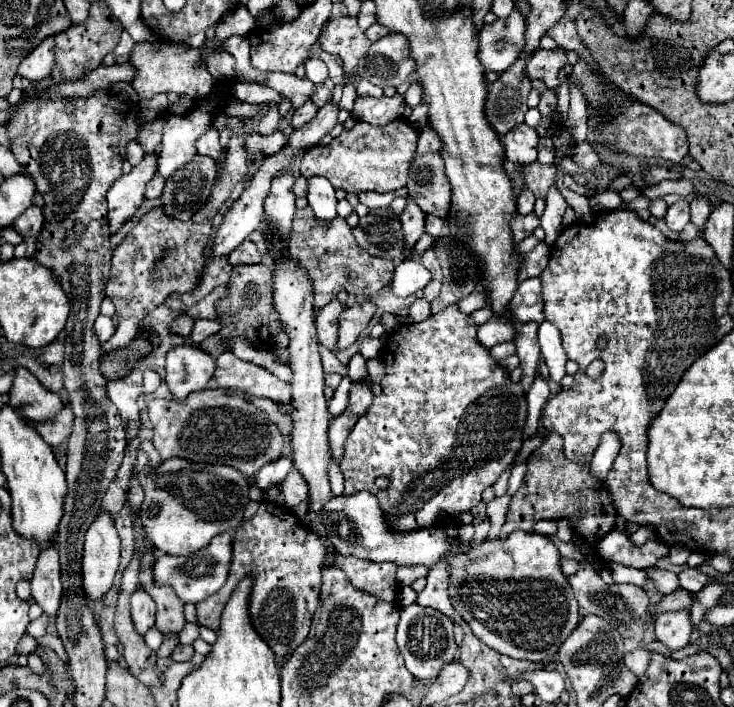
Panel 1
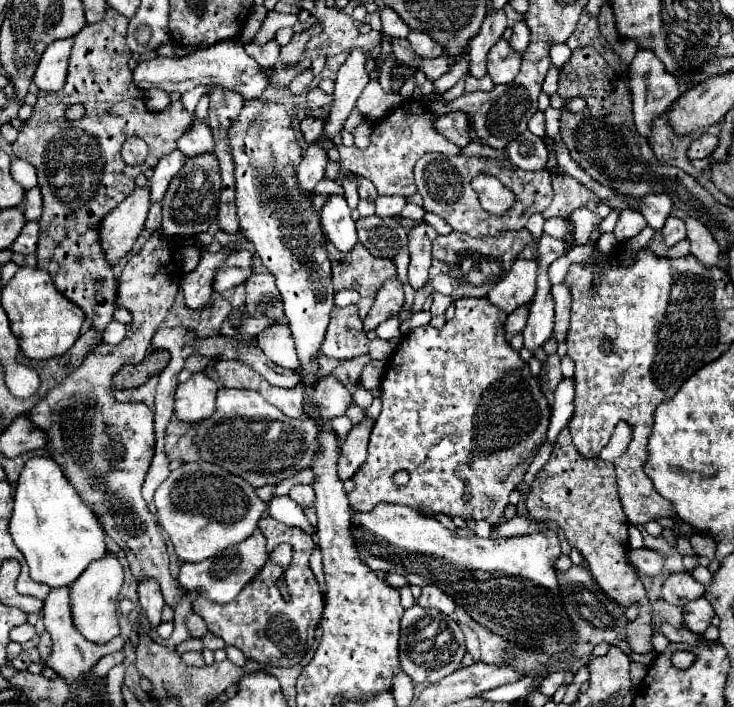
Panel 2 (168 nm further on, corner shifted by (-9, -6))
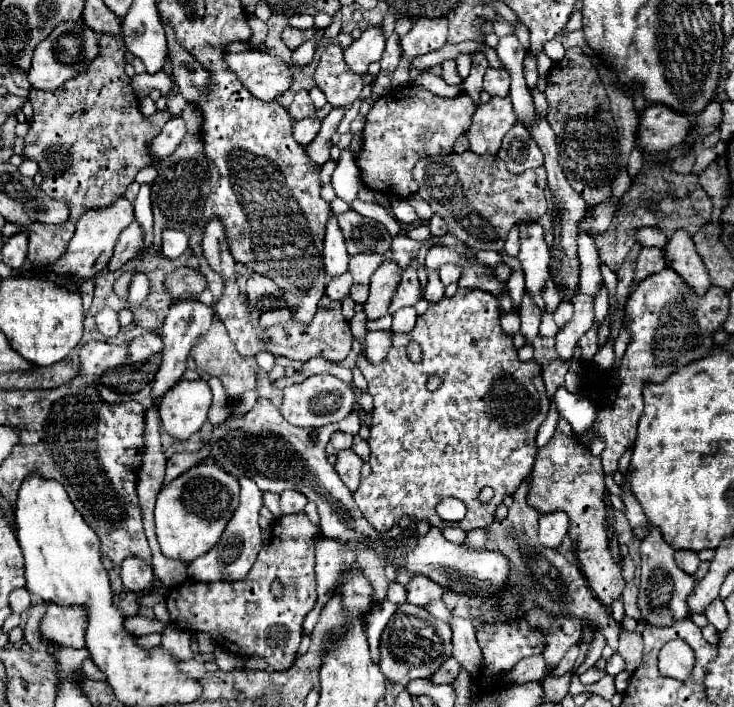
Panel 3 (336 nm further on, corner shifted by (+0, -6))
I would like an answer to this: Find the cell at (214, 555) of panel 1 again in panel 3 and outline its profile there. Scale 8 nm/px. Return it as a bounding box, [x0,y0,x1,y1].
[187,478,263,582]

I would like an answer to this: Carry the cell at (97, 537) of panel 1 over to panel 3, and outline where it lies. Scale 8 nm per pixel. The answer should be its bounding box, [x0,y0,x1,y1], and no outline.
[41,602,87,648]

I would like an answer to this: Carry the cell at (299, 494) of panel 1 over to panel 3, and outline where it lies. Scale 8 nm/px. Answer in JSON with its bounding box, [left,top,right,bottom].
[281,490,307,514]

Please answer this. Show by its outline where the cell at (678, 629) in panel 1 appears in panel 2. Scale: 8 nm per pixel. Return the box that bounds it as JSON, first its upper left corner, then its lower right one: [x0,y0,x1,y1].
[682,598,714,634]

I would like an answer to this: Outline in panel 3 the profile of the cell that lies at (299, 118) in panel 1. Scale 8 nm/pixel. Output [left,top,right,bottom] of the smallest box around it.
[293,118,321,146]

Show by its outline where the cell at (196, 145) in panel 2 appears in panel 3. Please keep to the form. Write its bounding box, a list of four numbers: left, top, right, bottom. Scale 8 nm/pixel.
[151,116,187,158]

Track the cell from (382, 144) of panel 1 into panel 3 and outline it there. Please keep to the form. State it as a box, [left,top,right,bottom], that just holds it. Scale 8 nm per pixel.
[355,86,475,198]

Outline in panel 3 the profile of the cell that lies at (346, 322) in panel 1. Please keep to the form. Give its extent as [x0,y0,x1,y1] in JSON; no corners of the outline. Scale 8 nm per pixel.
[363,260,401,320]

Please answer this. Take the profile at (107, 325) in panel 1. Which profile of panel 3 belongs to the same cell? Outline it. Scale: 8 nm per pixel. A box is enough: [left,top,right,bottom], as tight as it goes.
[97,308,119,338]

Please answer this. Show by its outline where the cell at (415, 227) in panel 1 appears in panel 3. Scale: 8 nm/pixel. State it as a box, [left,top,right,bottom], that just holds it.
[389,266,421,312]

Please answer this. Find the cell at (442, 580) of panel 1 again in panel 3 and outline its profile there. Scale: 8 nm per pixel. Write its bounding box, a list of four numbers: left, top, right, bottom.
[407,576,443,606]

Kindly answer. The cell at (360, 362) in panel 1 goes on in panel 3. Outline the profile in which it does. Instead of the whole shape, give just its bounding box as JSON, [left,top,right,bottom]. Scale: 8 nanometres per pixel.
[207,398,381,542]

